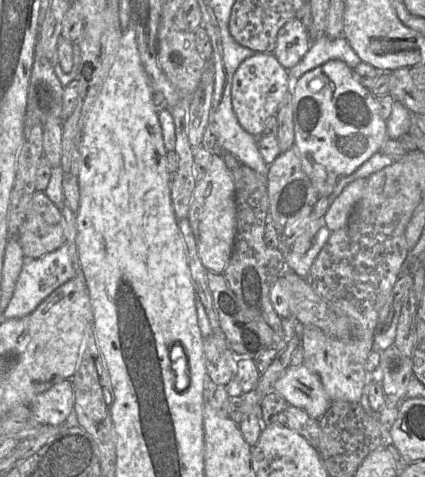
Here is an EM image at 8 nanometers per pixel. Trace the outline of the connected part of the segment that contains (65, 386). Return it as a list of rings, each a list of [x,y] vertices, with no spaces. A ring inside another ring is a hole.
[[[70,380],[60,381],[37,395],[30,403],[35,418],[43,426],[62,426],[71,420],[74,411],[73,386]]]

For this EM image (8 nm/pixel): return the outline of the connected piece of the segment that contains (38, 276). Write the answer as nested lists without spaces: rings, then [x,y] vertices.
[[[63,244],[57,250],[32,259],[24,256],[24,264],[17,279],[12,298],[4,311],[5,319],[22,318],[32,313],[54,290],[74,278],[78,266],[74,264],[69,245]]]

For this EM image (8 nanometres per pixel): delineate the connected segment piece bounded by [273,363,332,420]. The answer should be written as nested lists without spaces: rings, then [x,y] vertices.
[[[304,363],[289,367],[274,383],[273,390],[290,406],[303,409],[316,420],[325,414],[332,403],[318,376]]]

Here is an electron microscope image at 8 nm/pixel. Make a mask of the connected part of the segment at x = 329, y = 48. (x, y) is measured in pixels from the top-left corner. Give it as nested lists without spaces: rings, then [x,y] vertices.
[[[321,35],[312,41],[306,54],[294,67],[288,69],[288,72],[291,79],[297,80],[307,71],[329,60],[341,60],[351,69],[354,69],[361,61],[344,36],[333,38]]]

